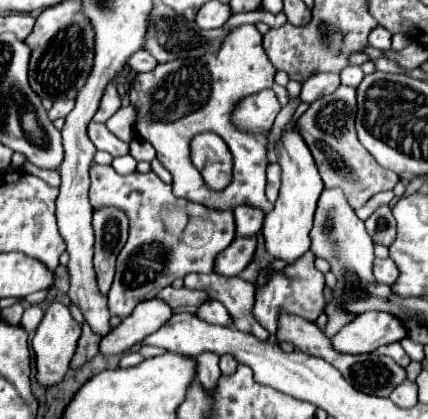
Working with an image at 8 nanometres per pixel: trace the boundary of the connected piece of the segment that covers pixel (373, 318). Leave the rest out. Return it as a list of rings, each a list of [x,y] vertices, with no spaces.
[[[365,312],[343,326],[335,338],[331,338],[331,344],[337,352],[363,354],[373,352],[387,342],[399,342],[405,336],[407,330],[403,330],[395,316],[385,312]]]

